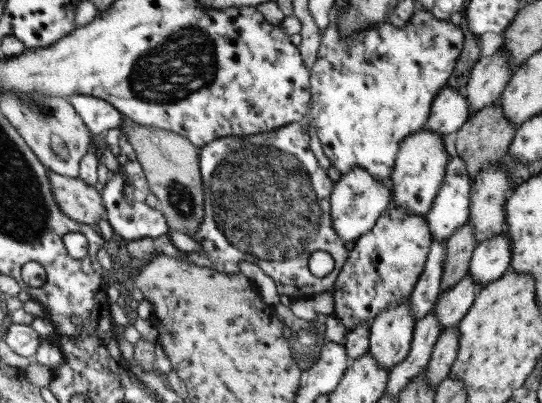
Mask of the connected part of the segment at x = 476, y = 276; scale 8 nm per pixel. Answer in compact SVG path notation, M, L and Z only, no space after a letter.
M503 232L476 243L470 256L467 273L481 287L504 274L509 263L510 244Z

